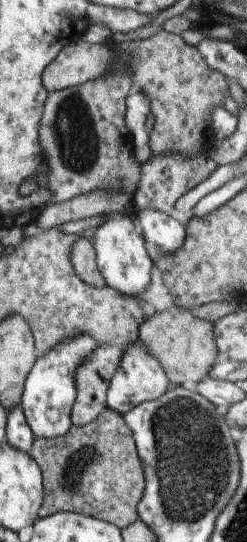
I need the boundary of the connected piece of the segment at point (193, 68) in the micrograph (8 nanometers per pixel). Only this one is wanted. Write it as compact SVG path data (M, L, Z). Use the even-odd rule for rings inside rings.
M164 29L159 30L147 40L135 40L118 43L119 58L127 58L127 68L133 70L133 89L143 92L149 98L151 114L155 118L155 124L148 133L148 143L152 156L161 154L179 154L179 156L197 156L210 145L210 137L207 134L209 126L209 110L213 106L224 106L224 100L229 96L229 85L226 77L209 68L199 54L197 46L190 46L180 34L169 33Z

